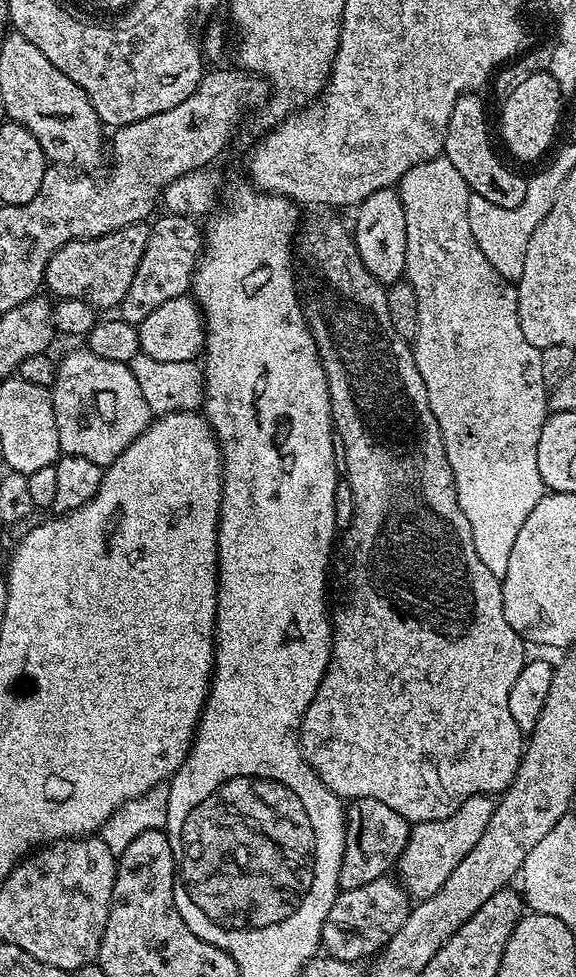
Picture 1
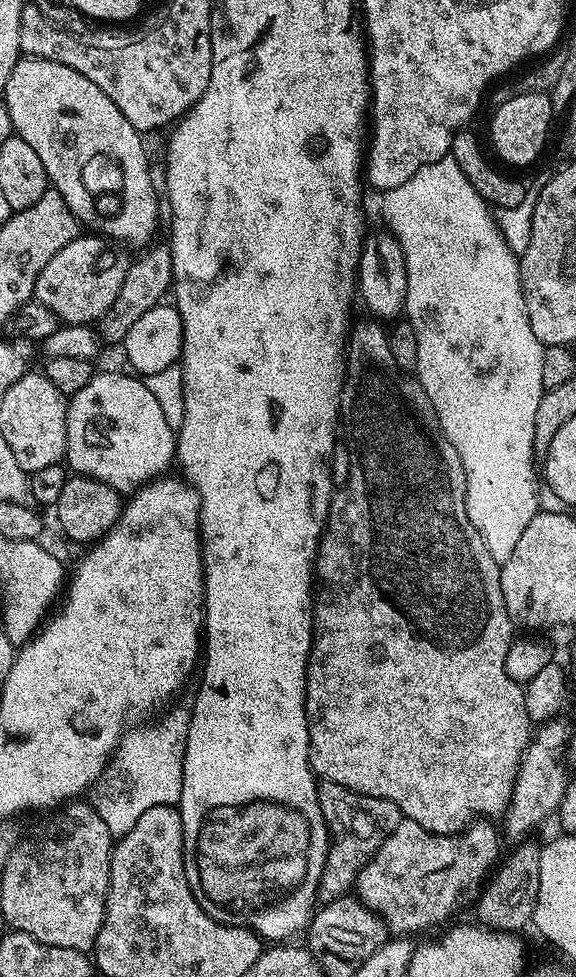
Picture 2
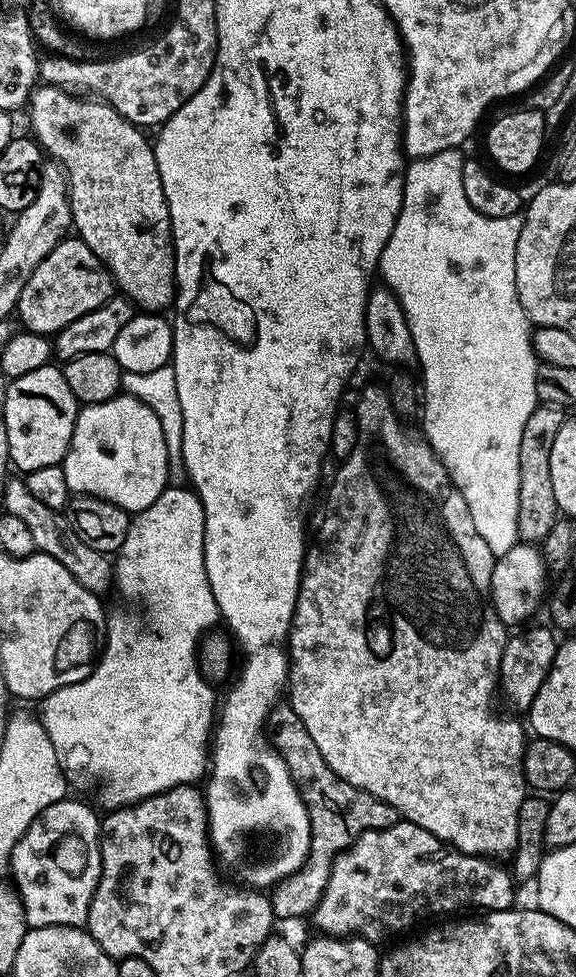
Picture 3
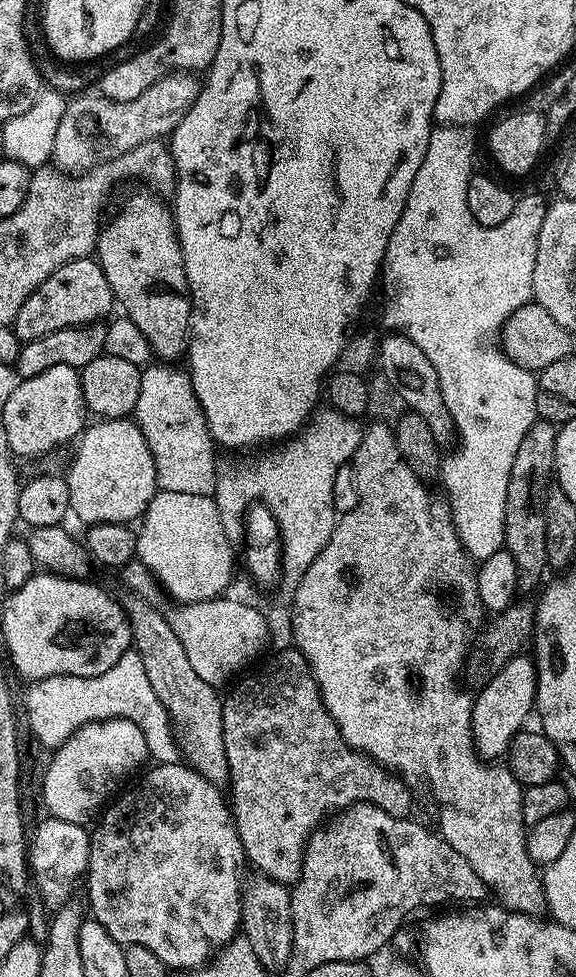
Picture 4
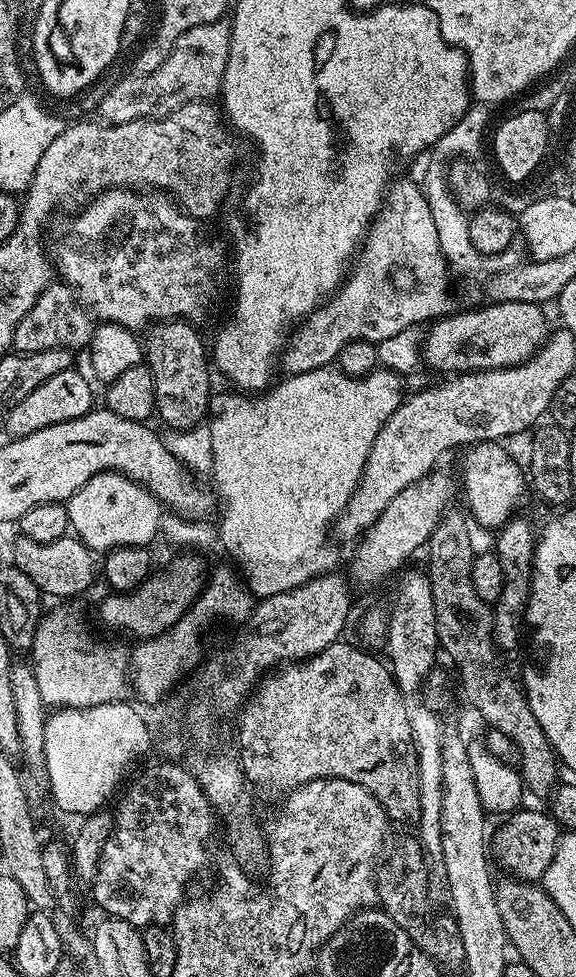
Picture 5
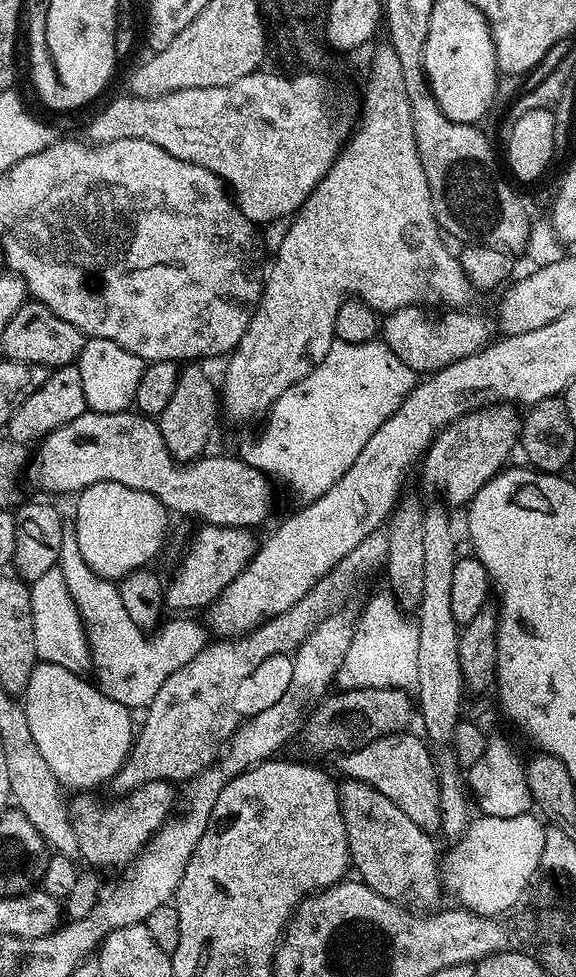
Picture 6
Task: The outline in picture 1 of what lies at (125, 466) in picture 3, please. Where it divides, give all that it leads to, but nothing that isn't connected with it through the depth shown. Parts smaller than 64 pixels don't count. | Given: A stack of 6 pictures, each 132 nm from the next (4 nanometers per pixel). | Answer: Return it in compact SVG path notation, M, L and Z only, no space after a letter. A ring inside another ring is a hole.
M89 350L72 352L64 361L59 361L56 380L52 383L50 391L61 453L65 456L90 458L90 462L101 466L113 464L118 454L122 454L122 450L126 450L126 446L130 446L134 438L141 436L154 419L129 365L100 358Z

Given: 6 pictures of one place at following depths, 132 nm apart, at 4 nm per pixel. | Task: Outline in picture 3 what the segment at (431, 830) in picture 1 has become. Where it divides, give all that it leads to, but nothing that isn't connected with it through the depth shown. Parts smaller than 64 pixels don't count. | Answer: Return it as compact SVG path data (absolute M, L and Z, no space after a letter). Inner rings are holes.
M401 822L389 828L370 830L358 836L344 849L330 870L330 882L312 912L310 923L317 933L326 936L360 936L363 940L381 942L395 932L404 932L415 920L456 912L459 908L484 908L501 912L517 903L513 873L503 863L487 856L471 856L451 844L443 844L422 826Z

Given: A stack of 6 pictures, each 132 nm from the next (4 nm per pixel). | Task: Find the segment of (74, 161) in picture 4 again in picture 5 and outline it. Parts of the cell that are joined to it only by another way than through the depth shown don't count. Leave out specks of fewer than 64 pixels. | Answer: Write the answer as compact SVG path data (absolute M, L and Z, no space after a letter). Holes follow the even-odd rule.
M224 20L186 30L170 50L166 62L150 74L131 74L117 79L114 90L102 98L98 116L106 124L125 124L135 120L154 120L169 116L184 104L208 102L219 97L222 78L226 74L226 58L230 54L231 27Z

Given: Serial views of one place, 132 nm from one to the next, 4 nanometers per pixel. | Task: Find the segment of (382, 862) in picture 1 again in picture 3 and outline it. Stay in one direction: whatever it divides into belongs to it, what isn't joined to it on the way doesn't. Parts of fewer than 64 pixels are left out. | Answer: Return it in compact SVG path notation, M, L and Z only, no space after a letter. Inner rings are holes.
M291 707L273 708L270 713L270 724L270 739L276 751L280 753L280 757L286 762L292 780L300 791L300 797L308 811L312 831L310 850L306 854L304 865L286 879L273 884L270 889L272 912L276 915L277 921L283 922L283 920L300 920L303 916L304 919L311 917L326 890L326 882L330 882L333 862L344 849L355 842L358 836L370 830L389 828L399 824L402 817L394 810L394 806L338 778L338 774L330 770L322 754L318 752L314 738L310 738L310 734L304 729L303 722L298 714L292 712Z

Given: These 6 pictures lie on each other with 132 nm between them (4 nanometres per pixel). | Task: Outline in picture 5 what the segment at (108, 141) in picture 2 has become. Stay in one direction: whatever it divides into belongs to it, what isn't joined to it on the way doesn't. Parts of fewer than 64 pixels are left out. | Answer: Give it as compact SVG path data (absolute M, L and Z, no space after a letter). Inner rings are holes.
M162 320L153 323L147 329L148 337L145 335L142 340L146 363L152 375L152 387L156 390L154 412L172 430L199 425L209 415L210 401L214 395L210 352L206 340L204 344L203 338L192 328L195 327L187 320Z

